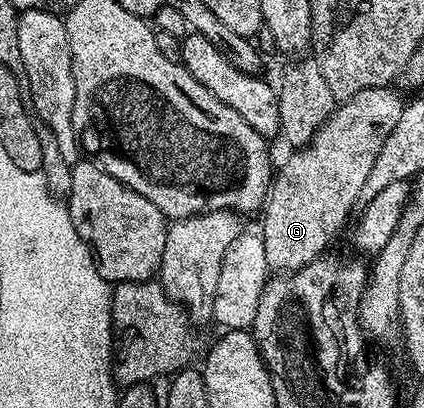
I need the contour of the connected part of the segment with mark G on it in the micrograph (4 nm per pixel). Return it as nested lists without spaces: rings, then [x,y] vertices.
[[[392,87],[367,89],[341,100],[310,144],[293,150],[286,163],[277,168],[260,227],[269,270],[289,273],[308,266],[329,250],[328,244],[339,235],[340,228],[349,224],[362,187],[366,187],[366,178],[374,168],[374,159],[382,151],[382,143],[390,139],[390,131],[402,119],[406,101],[394,90]]]

